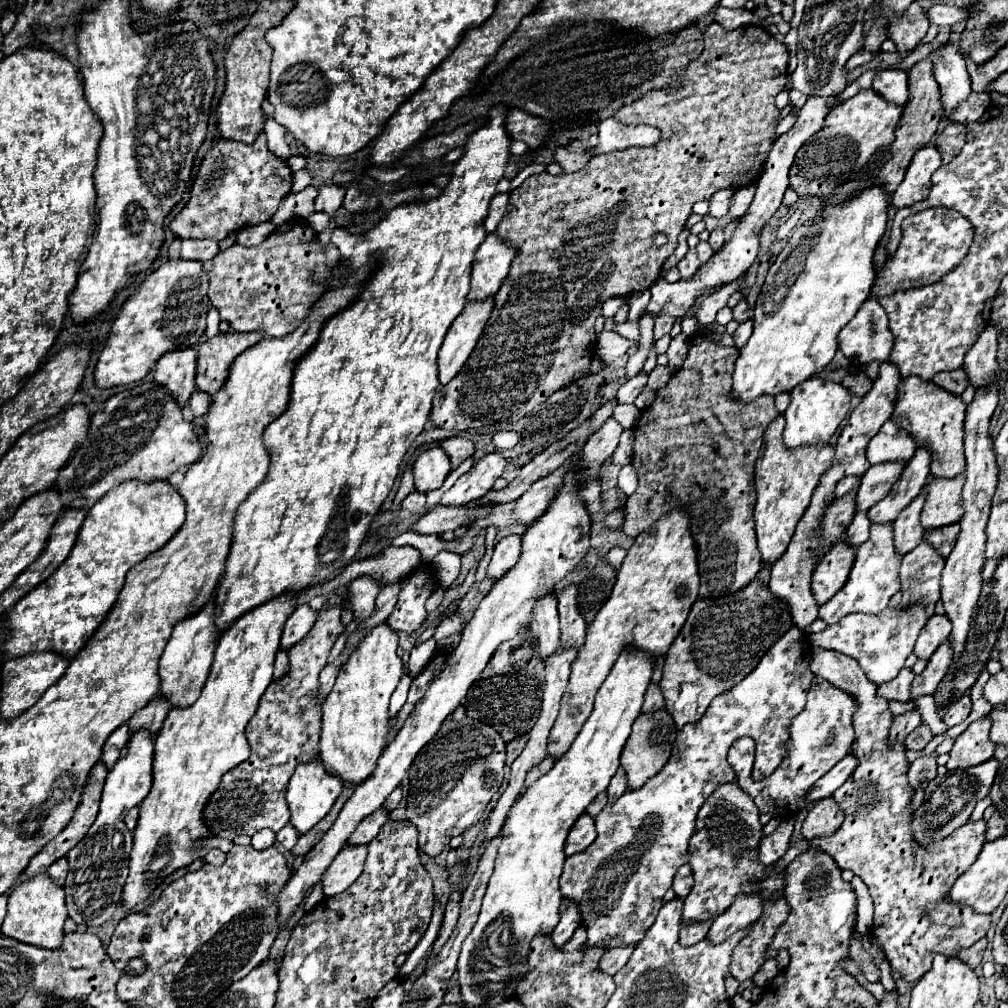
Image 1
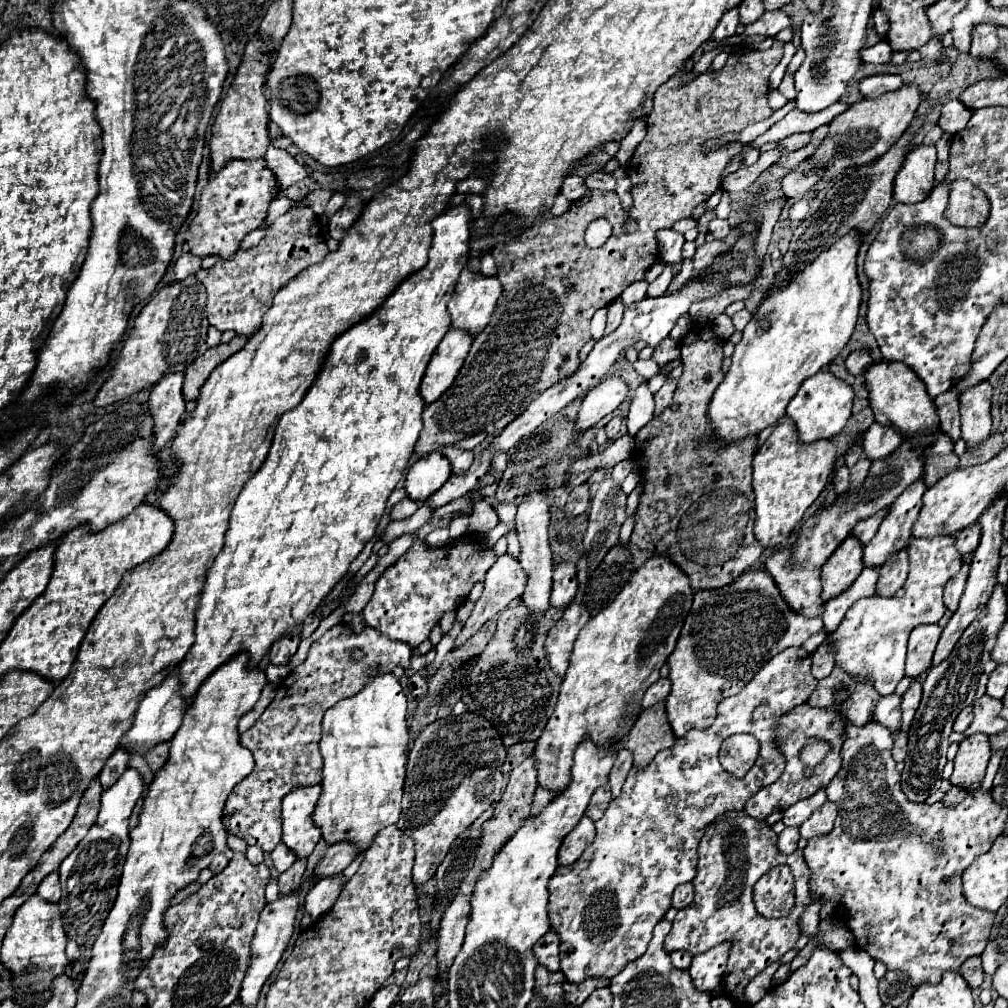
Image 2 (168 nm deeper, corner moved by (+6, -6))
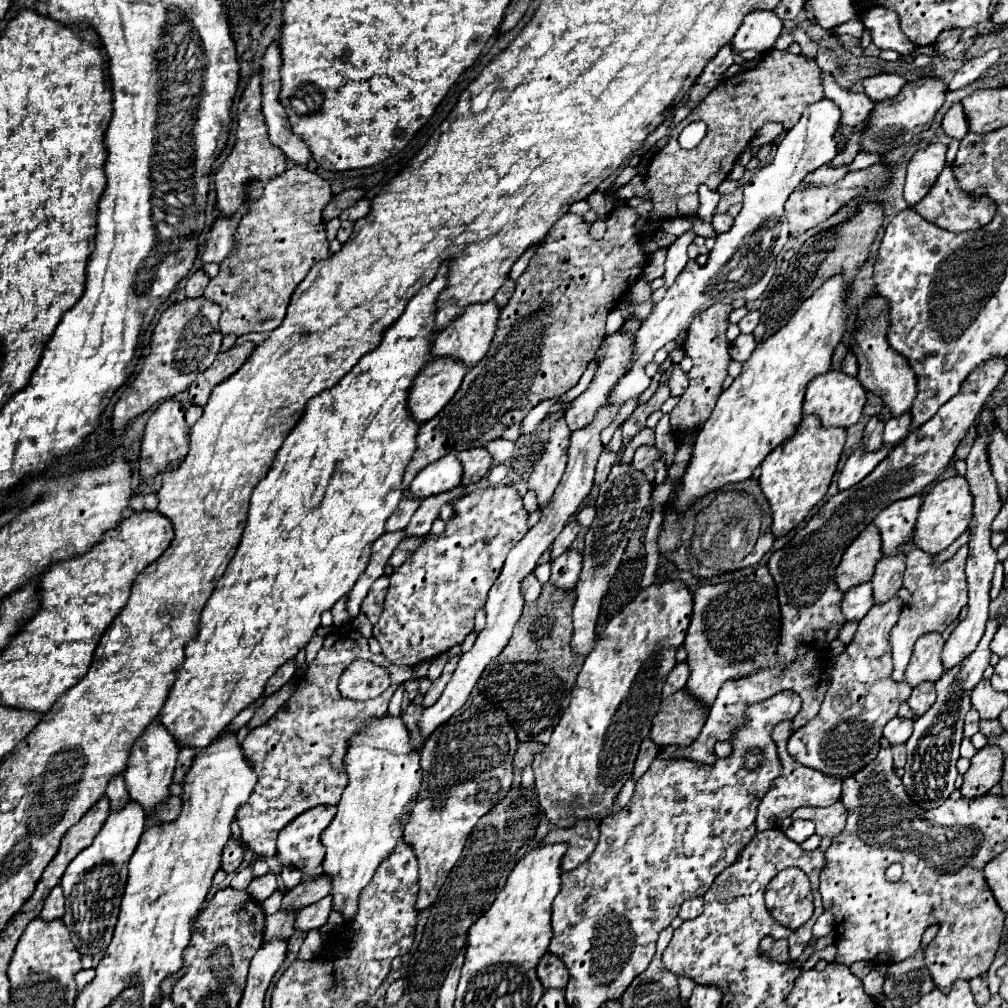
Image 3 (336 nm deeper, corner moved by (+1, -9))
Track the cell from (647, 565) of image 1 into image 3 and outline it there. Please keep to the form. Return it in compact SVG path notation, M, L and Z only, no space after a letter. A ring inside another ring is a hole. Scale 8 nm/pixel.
M664 581L662 585L650 585L648 589L640 591L640 595L630 603L626 605L610 623L608 627L604 629L604 633L600 635L594 651L586 657L586 663L582 667L582 671L578 673L578 679L576 679L576 685L572 689L572 701L568 705L568 709L564 711L560 723L556 725L548 745L542 749L542 753L534 755L534 773L536 773L536 789L538 789L538 799L540 799L540 805L544 809L544 815L548 817L548 821L556 827L574 827L578 821L582 819L604 819L610 815L610 807L614 805L614 799L616 795L620 793L620 789L624 787L624 783L630 779L632 775L632 769L634 769L634 761L636 761L636 755L638 755L638 749L640 749L640 743L650 735L650 727L652 727L652 719L654 715L658 713L658 707L660 707L660 701L662 701L662 685L664 685L664 677L668 677L668 673L674 669L676 665L676 651L678 647L684 643L684 637L686 637L686 629L688 629L688 623L690 623L690 615L692 615L692 595L688 591L688 587L682 583L682 581ZM576 687L578 689L584 689L586 695L576 695Z

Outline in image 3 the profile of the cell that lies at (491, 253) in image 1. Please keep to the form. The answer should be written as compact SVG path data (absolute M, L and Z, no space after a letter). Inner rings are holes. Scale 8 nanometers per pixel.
M488 301L484 305L468 307L448 329L444 329L442 333L436 335L436 341L434 341L434 347L432 347L434 359L452 357L452 359L462 361L466 367L474 367L488 353L488 347L490 347L494 331L496 331L498 315L500 315L500 309L496 307L494 301Z

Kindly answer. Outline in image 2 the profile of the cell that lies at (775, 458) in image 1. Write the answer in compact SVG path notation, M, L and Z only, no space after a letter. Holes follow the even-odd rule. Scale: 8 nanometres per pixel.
M781 420L771 436L763 442L763 446L757 450L753 458L753 490L755 490L755 538L763 548L773 548L783 544L793 528L803 520L803 514L809 510L809 506L819 498L819 494L825 490L825 484L829 482L829 476L833 472L835 464L835 446L831 442L813 442L811 446L799 446L795 442L795 426L791 422Z

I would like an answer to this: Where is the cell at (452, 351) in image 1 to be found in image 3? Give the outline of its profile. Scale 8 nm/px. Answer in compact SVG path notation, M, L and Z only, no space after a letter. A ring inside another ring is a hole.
M430 361L412 381L408 393L408 409L420 425L436 417L458 391L466 369L448 365L448 361Z

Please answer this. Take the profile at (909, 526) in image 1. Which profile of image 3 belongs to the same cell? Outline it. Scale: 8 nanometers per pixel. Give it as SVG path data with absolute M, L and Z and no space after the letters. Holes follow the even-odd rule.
M894 597L884 605L874 605L858 623L852 643L828 669L832 685L824 697L820 713L788 741L788 751L798 763L844 781L876 759L882 745L884 725L896 717L900 703L908 701L912 693L910 683L898 683L890 677L892 649L888 643L888 633L896 625L902 607L904 603Z

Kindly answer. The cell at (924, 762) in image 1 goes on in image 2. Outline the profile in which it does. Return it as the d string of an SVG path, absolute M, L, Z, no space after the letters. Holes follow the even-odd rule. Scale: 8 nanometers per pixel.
M997 584L993 588L993 594L989 598L989 602L985 604L985 608L979 612L979 618L975 618L963 632L963 636L959 638L957 646L953 648L953 654L949 658L945 658L939 666L931 668L925 682L923 682L923 698L921 698L921 706L917 708L915 712L915 718L909 726L909 754L905 758L905 768L901 772L901 790L905 792L905 796L911 800L911 802L923 802L929 794L937 792L939 790L939 784L941 784L941 770L945 766L945 754L947 754L947 748L949 748L949 734L951 734L951 726L957 718L957 714L973 704L975 700L975 690L977 690L977 682L979 682L979 676L983 674L983 666L989 662L991 658L991 650L997 642L997 634L999 630L1003 628L1007 620L1007 596L1005 596L1005 586L1003 584Z

